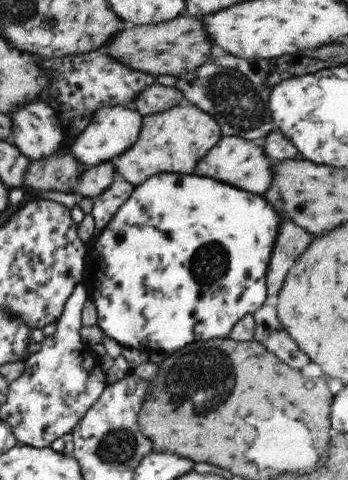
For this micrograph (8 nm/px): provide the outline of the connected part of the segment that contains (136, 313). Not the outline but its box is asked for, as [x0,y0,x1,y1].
[80,173,282,355]

